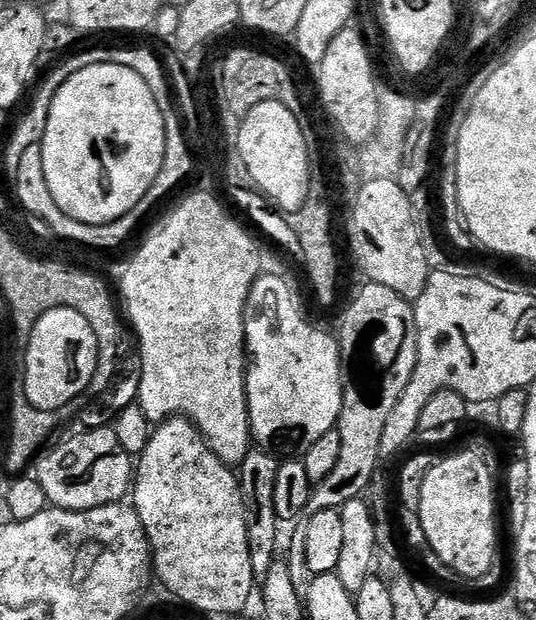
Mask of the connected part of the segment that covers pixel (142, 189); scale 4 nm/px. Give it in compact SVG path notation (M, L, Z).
M101 61L98 65L83 67L83 71L75 71L75 75L71 75L71 79L67 79L67 83L59 87L51 103L51 111L47 115L47 127L40 144L43 151L43 175L47 175L47 187L51 187L51 195L55 195L55 203L59 203L61 210L71 215L71 219L79 219L79 223L92 225L111 223L120 216L127 215L143 199L143 195L147 194L148 188L155 182L156 175L162 170L166 146L167 135L163 127L163 111L159 111L159 103L155 103L155 95L151 95L151 87L147 87L143 75L131 71L131 67L126 65Z

